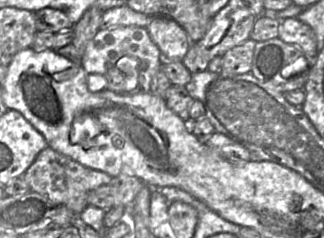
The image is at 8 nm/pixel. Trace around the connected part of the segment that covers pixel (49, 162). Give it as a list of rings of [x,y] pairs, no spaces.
[[[47,146],[25,171],[23,178],[32,192],[43,195],[56,204],[67,206],[76,216],[79,216],[88,206],[88,193],[101,185],[109,185],[113,177],[105,172],[86,167]]]

